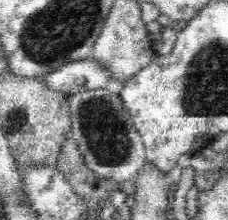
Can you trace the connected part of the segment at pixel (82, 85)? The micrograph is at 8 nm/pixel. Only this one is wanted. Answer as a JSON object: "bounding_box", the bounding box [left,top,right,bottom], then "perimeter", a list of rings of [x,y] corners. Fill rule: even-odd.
{"bounding_box":[42,58,108,96],"perimeter":[[[92,58],[82,62],[66,62],[66,66],[52,70],[50,74],[42,76],[42,80],[48,88],[72,96],[78,92],[102,88],[108,82],[108,68],[96,64]]]}

